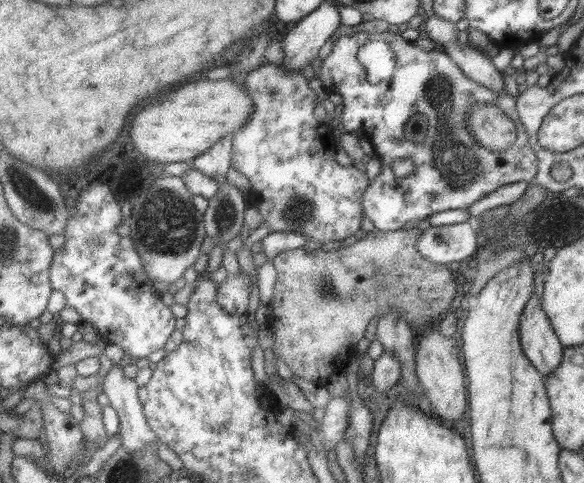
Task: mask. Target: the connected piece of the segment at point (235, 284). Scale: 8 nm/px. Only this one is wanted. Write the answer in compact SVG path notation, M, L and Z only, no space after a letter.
M246 273L227 277L216 289L216 304L228 315L241 317L246 315L250 297L250 277Z

